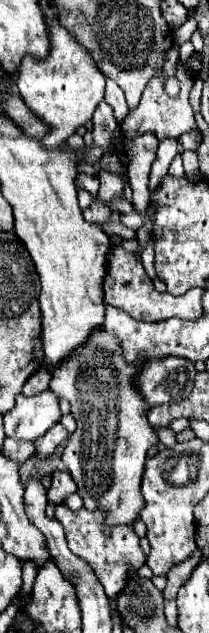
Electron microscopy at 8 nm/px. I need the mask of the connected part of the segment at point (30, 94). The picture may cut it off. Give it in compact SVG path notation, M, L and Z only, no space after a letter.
M48 21L48 31L52 41L50 55L46 59L36 59L30 55L24 57L18 69L16 87L28 109L48 127L42 145L46 149L54 149L74 135L80 125L92 119L96 105L104 99L104 75L92 55L78 41L74 41L58 21Z

